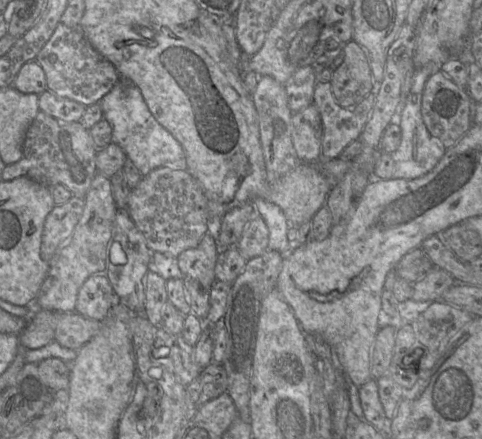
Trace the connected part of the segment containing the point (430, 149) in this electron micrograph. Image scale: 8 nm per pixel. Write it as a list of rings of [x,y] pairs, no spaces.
[[[424,66],[415,69],[411,89],[402,109],[396,118],[401,129],[401,141],[399,147],[391,153],[394,162],[393,178],[395,179],[416,179],[430,172],[445,154],[446,148],[441,142],[433,137],[427,130],[421,113],[422,97],[427,79],[438,69],[435,66]]]

